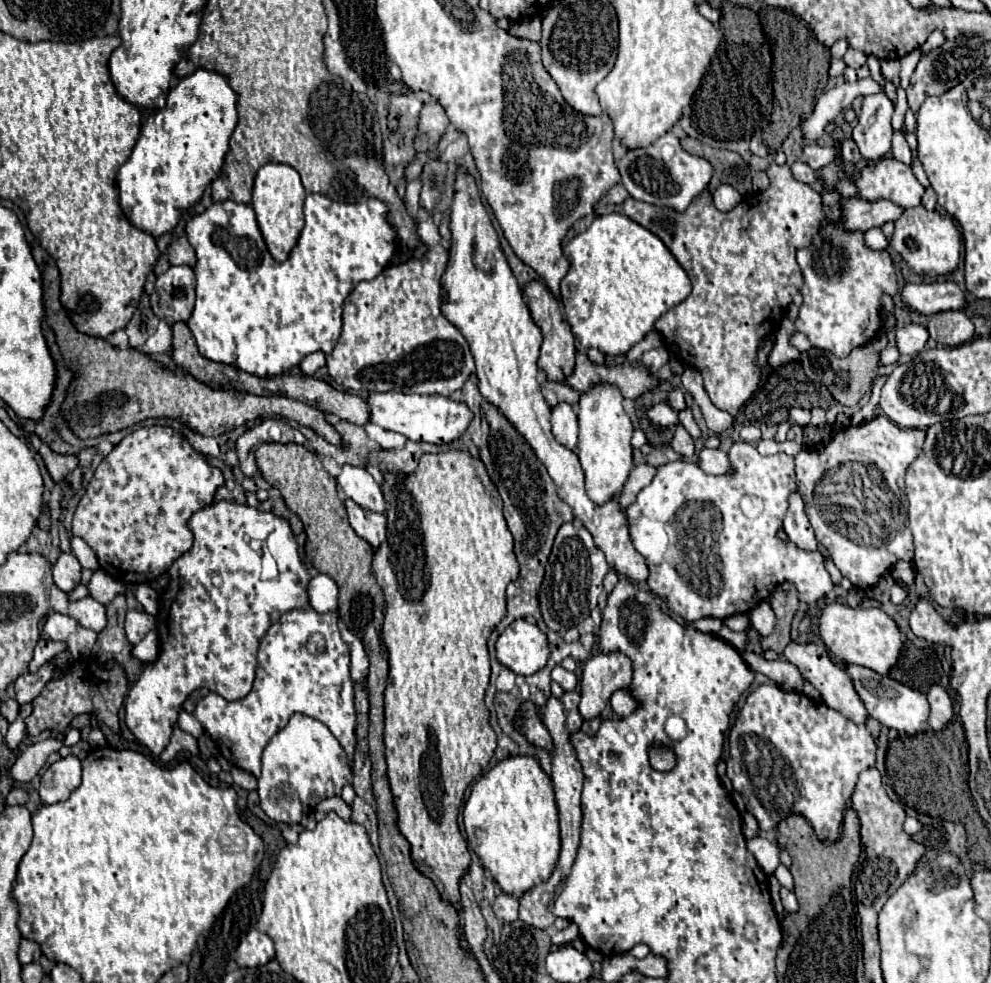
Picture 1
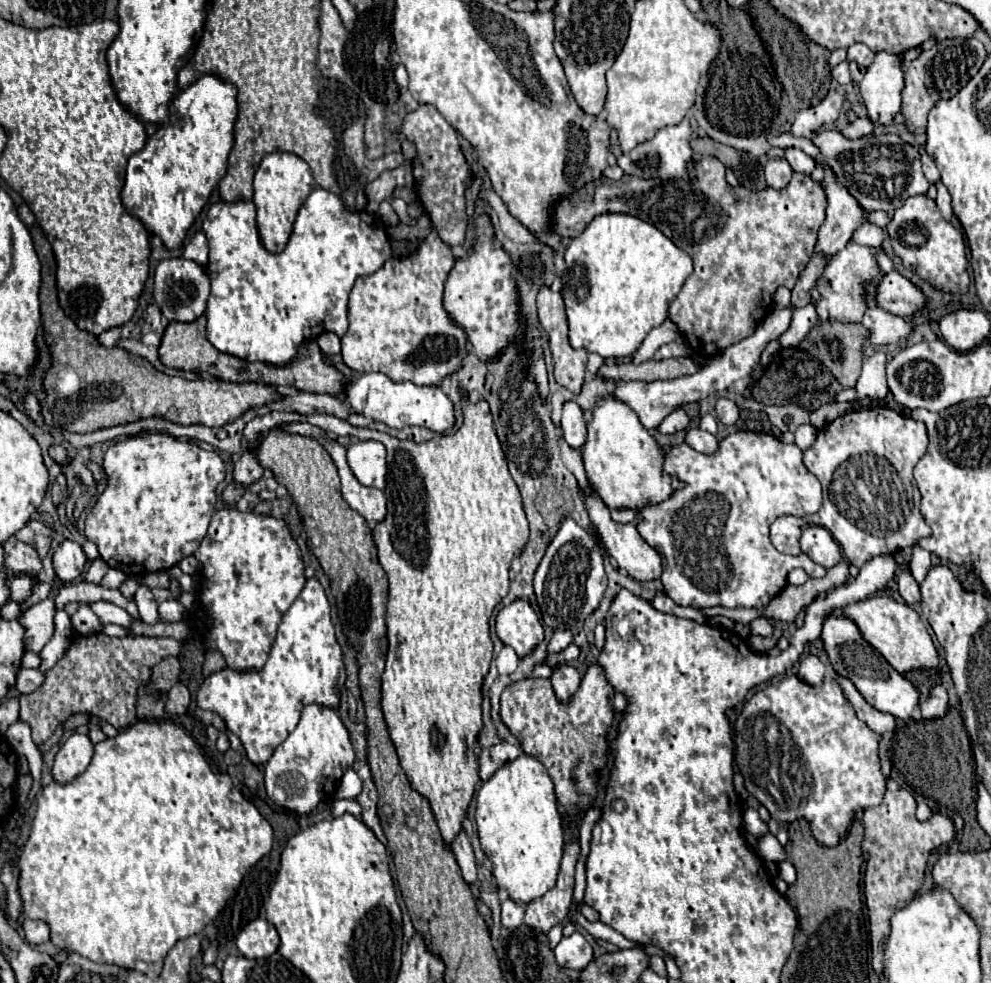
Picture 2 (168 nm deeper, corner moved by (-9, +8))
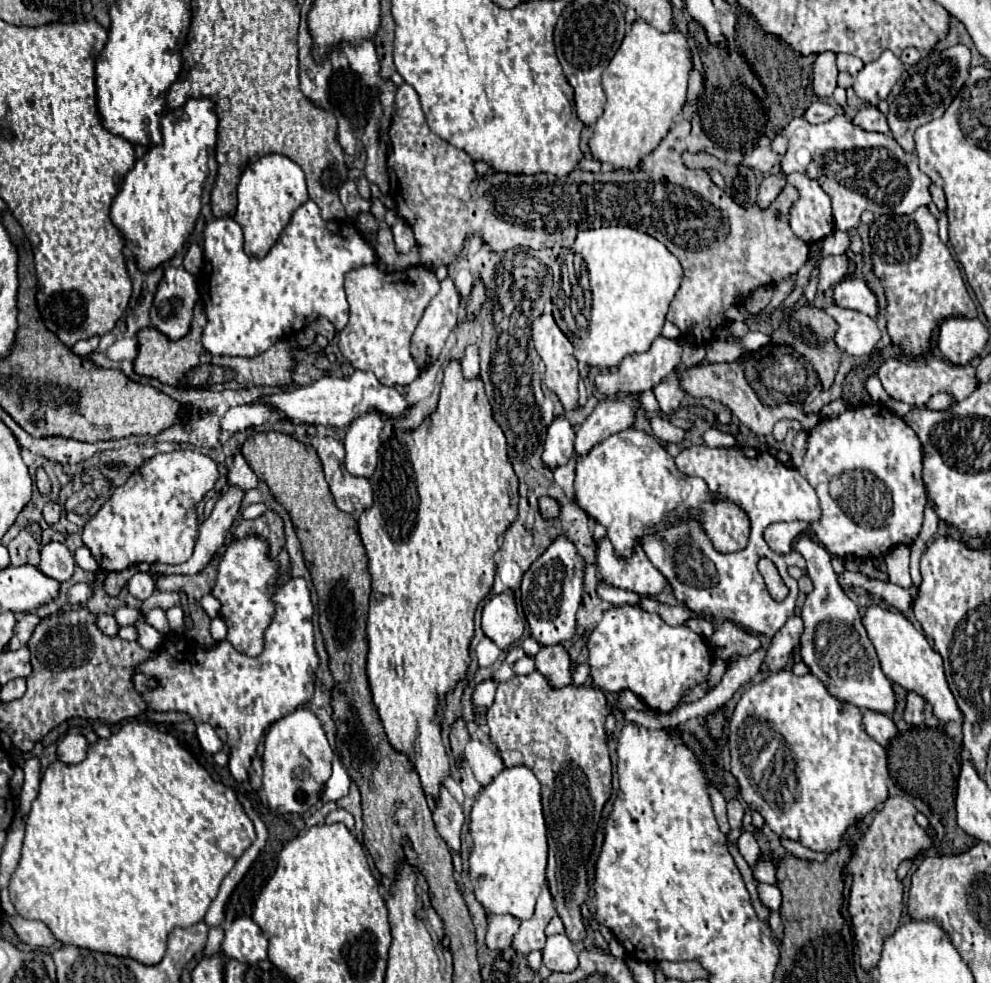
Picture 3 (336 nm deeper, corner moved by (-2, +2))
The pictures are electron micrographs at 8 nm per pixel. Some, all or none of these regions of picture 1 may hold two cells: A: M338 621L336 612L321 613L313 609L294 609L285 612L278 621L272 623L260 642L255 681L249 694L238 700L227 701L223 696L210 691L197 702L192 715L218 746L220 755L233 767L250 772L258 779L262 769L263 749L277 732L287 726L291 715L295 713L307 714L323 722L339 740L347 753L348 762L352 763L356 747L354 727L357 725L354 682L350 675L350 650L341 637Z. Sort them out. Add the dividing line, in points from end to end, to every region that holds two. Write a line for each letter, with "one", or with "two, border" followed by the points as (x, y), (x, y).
A: one

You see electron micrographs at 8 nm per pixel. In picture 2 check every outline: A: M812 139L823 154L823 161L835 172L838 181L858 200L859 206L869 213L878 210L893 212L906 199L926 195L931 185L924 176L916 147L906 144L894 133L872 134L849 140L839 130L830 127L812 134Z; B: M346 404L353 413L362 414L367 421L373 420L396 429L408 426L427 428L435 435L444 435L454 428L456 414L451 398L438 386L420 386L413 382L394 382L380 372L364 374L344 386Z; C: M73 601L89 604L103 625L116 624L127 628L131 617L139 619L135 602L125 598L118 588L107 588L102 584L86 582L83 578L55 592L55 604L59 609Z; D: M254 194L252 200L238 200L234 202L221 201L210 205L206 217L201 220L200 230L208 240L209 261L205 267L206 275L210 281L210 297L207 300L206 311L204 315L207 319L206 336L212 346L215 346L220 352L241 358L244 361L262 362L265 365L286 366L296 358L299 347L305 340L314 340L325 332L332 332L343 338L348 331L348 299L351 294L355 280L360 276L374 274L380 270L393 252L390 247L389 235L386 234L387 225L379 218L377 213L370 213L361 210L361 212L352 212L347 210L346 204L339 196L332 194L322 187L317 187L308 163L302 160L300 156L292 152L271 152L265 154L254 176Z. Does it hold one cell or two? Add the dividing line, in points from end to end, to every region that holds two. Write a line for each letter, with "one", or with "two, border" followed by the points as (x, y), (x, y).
A: one
B: one
C: two, border (89, 605), (99, 599), (111, 601), (123, 607), (131, 616)
D: two, border (316, 186), (295, 215), (285, 247), (278, 253), (271, 253), (262, 244), (252, 200)

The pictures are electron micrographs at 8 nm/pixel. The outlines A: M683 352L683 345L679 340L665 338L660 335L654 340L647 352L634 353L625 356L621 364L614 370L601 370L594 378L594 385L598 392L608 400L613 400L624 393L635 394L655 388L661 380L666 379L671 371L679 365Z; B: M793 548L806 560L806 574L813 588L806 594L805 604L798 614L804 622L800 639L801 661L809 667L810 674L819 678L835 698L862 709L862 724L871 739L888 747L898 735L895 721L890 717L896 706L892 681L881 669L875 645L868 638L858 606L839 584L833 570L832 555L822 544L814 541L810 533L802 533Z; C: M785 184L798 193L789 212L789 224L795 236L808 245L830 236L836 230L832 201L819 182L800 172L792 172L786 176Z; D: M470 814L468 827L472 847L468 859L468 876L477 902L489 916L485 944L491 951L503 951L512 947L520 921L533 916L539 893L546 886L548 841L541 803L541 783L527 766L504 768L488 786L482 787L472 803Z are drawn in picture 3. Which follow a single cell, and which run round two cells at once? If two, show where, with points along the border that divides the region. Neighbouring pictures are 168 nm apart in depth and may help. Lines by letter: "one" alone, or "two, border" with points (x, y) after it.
A: one
B: two, border (862, 709), (872, 709), (889, 715)
C: one
D: two, border (489, 916), (491, 914), (508, 914), (519, 921)

